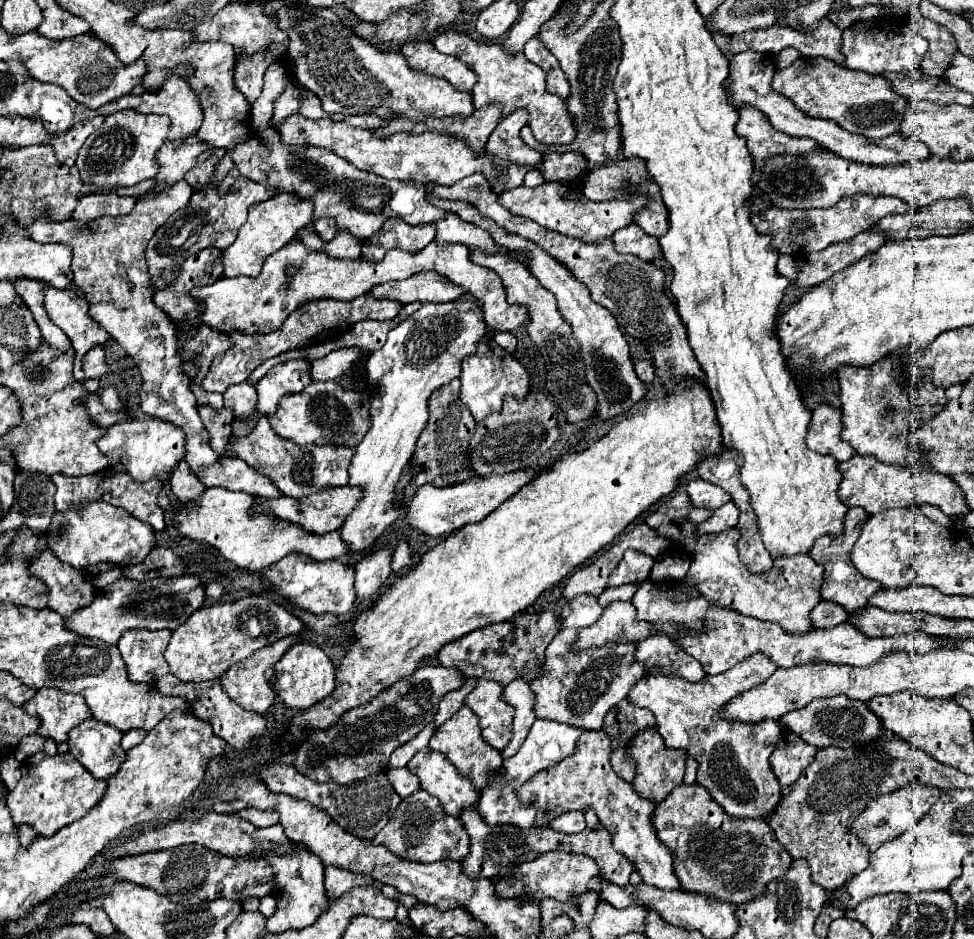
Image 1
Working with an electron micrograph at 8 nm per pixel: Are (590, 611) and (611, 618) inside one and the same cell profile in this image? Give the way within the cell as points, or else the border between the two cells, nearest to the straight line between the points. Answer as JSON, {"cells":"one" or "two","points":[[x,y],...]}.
{"cells":"two","points":[[604,606],[602,616],[593,625],[578,629],[576,641],[574,641],[571,650],[578,652],[584,649],[600,648],[613,642],[637,644]]}

